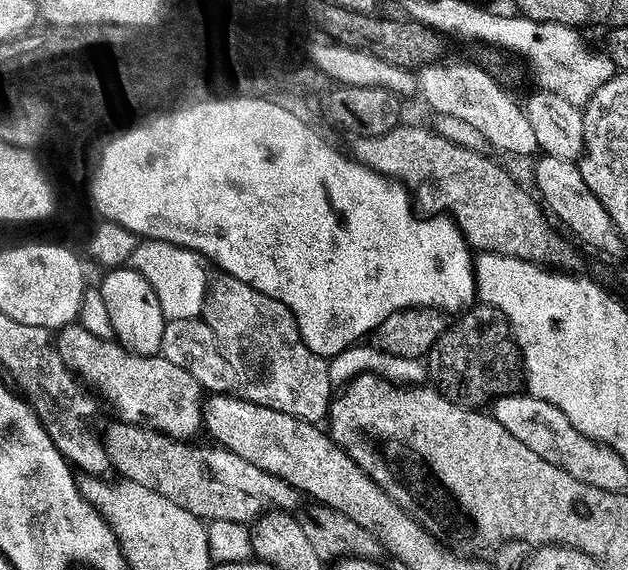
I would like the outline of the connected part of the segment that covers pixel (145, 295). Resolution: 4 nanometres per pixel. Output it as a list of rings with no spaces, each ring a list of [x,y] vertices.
[[[111,269],[104,275],[107,276],[103,279],[101,290],[119,346],[135,355],[159,355],[169,321],[163,315],[157,293],[153,293],[153,285],[149,285],[141,273],[130,269]]]

